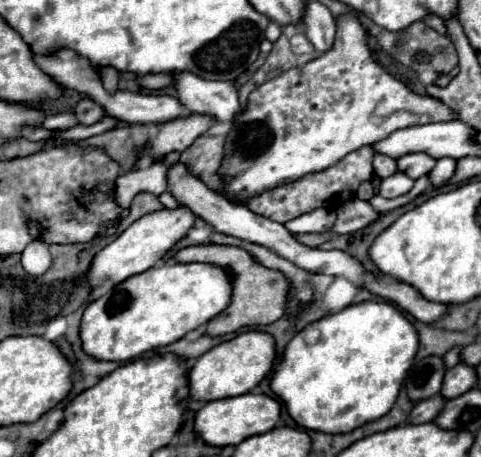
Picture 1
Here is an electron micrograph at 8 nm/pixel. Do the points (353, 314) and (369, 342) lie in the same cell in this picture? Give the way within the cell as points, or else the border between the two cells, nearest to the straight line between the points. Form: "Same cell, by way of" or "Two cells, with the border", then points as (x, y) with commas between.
Same cell, by way of (355, 331)

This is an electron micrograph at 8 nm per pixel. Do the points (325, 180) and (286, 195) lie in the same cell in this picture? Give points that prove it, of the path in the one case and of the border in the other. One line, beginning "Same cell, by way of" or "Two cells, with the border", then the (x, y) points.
Same cell, by way of (306, 184)

